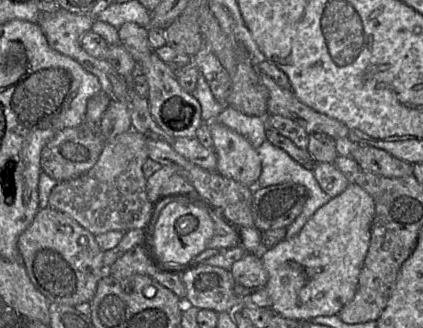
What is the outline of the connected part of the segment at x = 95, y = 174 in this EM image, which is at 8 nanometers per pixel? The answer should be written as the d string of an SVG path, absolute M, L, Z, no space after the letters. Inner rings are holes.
M130 129L107 141L97 163L85 174L58 183L51 191L49 207L71 216L93 235L108 231L144 229L154 215L146 191L142 167L148 159L147 137Z

